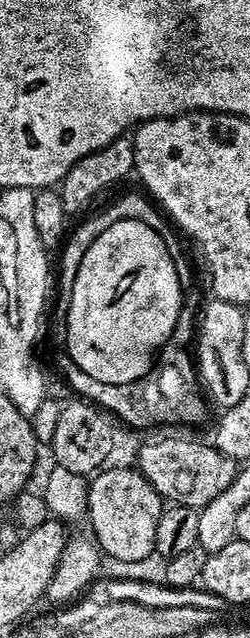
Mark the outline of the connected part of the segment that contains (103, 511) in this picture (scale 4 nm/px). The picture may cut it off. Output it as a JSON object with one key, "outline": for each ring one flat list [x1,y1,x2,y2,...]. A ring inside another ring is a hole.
{"outline":[[103,469,89,479,90,491,86,497,88,523,94,529,93,541,97,547,109,556,116,556,119,560,142,560,144,556,155,551,156,524,160,520,164,509,164,499,158,495,156,488,148,484,148,480,137,469,110,470]]}

